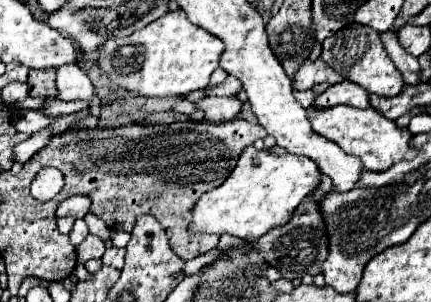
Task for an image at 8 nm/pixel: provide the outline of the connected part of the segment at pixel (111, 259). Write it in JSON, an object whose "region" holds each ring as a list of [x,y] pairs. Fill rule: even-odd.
{"region":[[[112,246],[112,248],[108,248],[108,250],[106,250],[106,254],[102,256],[102,262],[104,262],[106,266],[114,266],[114,268],[118,268],[118,270],[120,270],[120,268],[124,266],[124,254],[126,254],[124,250],[120,250],[120,248],[114,248],[114,246]]]}

